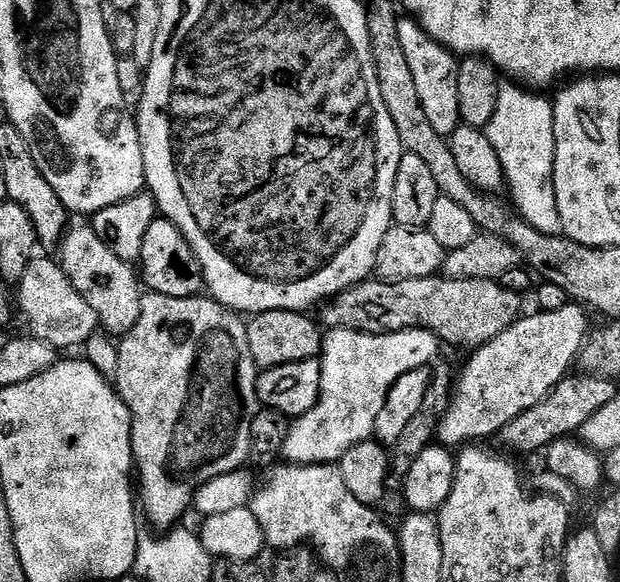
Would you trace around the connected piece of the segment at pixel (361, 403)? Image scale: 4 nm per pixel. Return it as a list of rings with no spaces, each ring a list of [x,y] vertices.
[[[327,330],[323,335],[323,348],[317,359],[321,368],[321,392],[313,408],[309,408],[309,412],[305,412],[300,418],[294,419],[290,423],[287,435],[283,437],[282,457],[290,465],[293,466],[325,466],[328,464],[338,463],[339,459],[345,456],[345,452],[349,452],[349,448],[353,448],[362,442],[372,441],[375,425],[377,424],[377,415],[381,413],[381,407],[385,405],[389,388],[393,388],[393,384],[397,384],[397,380],[401,380],[401,376],[405,376],[405,372],[413,372],[422,366],[430,367],[431,361],[435,358],[435,353],[441,349],[441,343],[434,334],[427,330],[406,330],[405,332],[393,332],[392,334],[362,334],[361,332],[353,332],[352,330]]]

